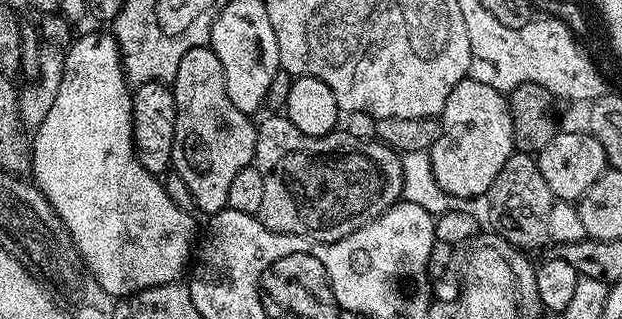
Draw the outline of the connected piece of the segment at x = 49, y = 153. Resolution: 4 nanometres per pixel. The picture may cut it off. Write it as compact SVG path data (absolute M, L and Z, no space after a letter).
M111 31L88 32L85 36L77 35L72 43L67 45L63 53L64 65L62 66L61 81L58 92L54 97L53 105L47 111L40 125L34 128L30 136L32 146L31 179L34 181L40 193L48 199L48 205L58 214L58 218L66 226L74 246L84 259L84 264L92 277L114 298L132 296L135 292L141 292L154 286L177 283L185 275L190 261L194 256L194 240L192 235L196 232L196 224L192 221L192 212L179 208L166 194L163 183L153 173L148 172L138 162L136 148L132 144L132 92L127 78L124 76L124 64L120 61L120 48L116 44L116 38Z

